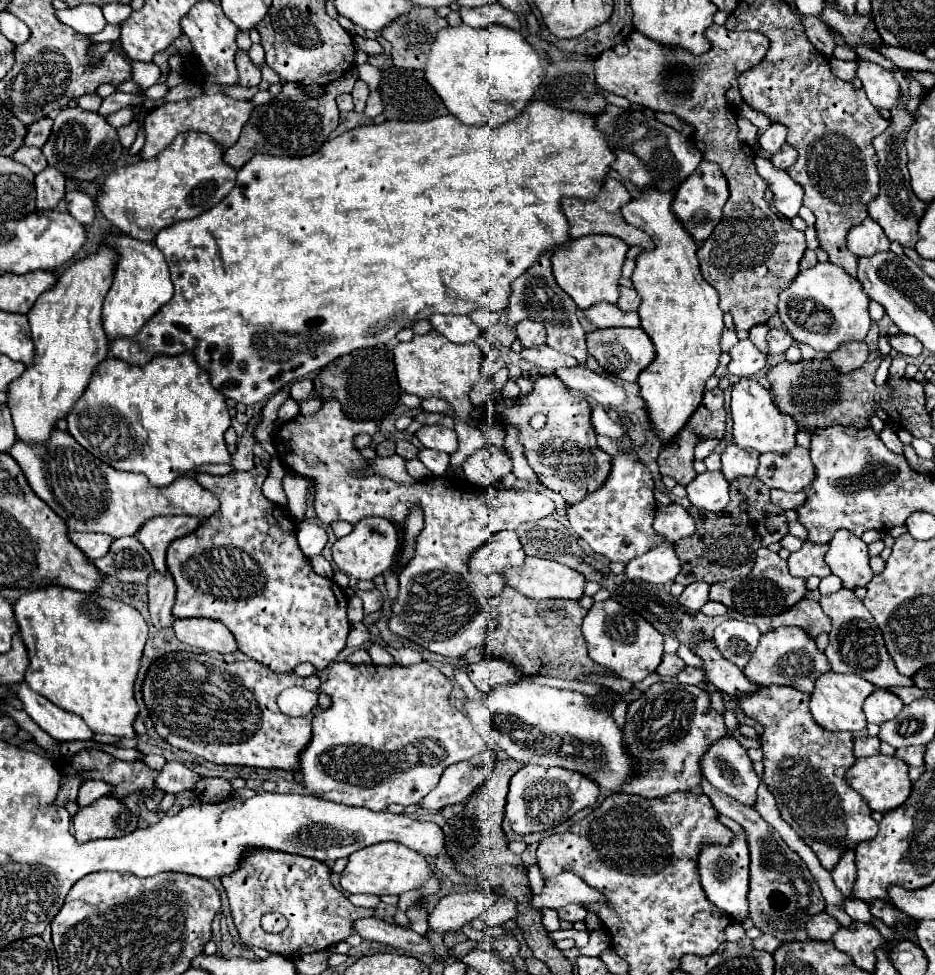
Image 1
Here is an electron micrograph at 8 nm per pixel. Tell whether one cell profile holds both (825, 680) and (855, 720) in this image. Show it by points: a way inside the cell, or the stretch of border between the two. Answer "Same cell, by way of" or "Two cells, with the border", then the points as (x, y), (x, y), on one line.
Same cell, by way of (824, 689)

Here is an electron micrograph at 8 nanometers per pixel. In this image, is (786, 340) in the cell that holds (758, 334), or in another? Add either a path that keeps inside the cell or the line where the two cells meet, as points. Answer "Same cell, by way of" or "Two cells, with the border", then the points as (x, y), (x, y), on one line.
Two cells, with the border (769, 357), (769, 343), (767, 340), (767, 334), (769, 334), (771, 328)

